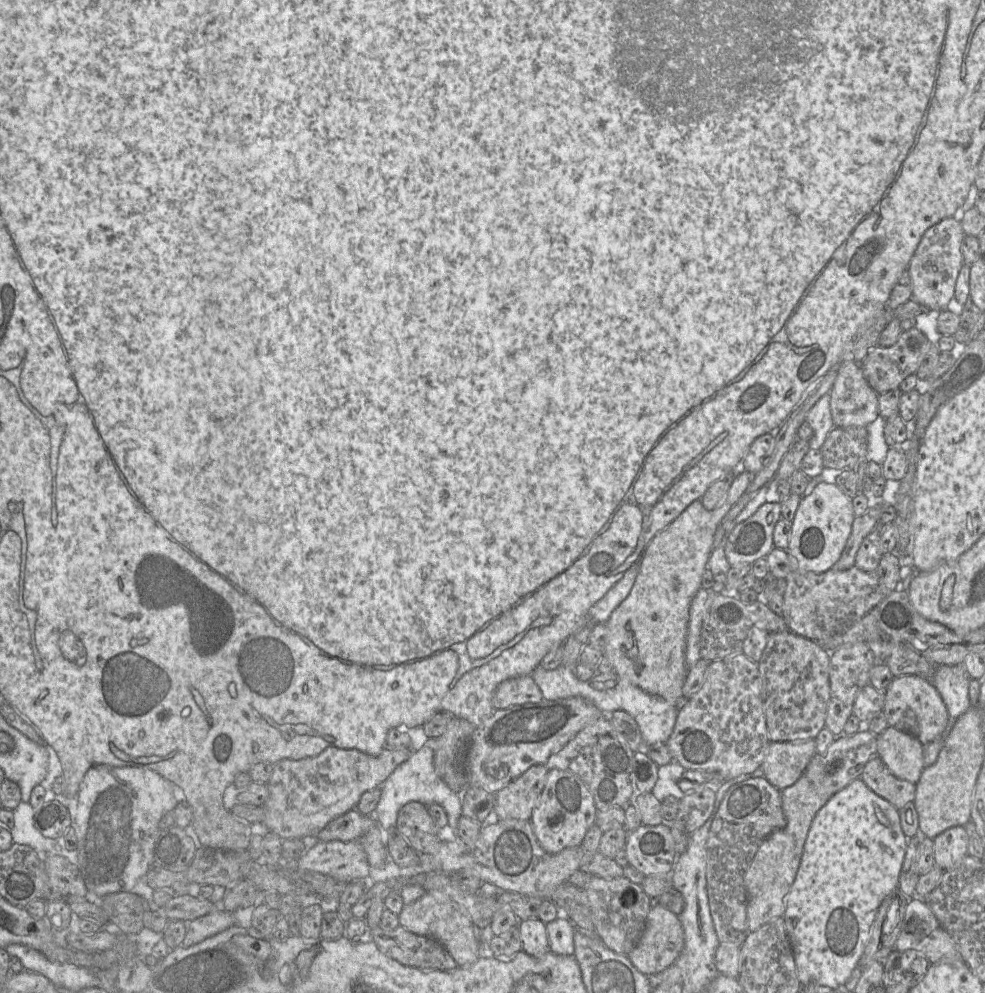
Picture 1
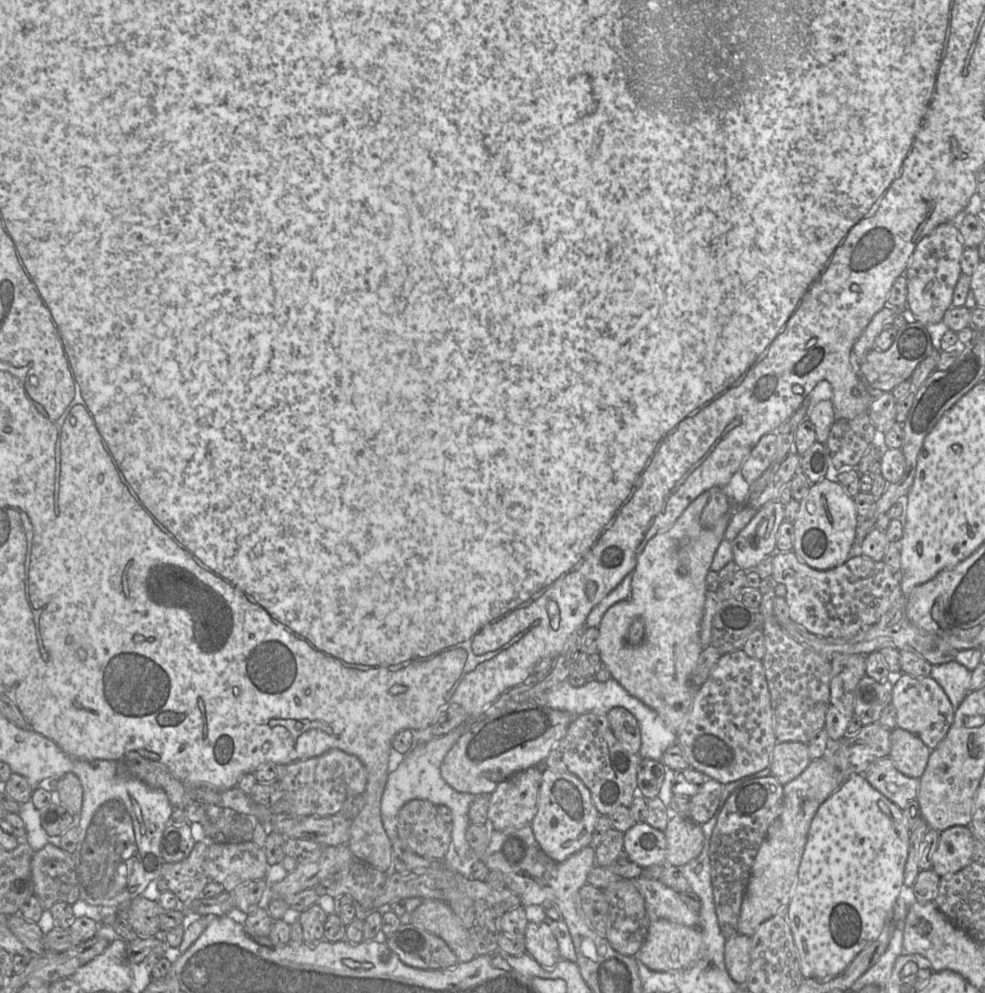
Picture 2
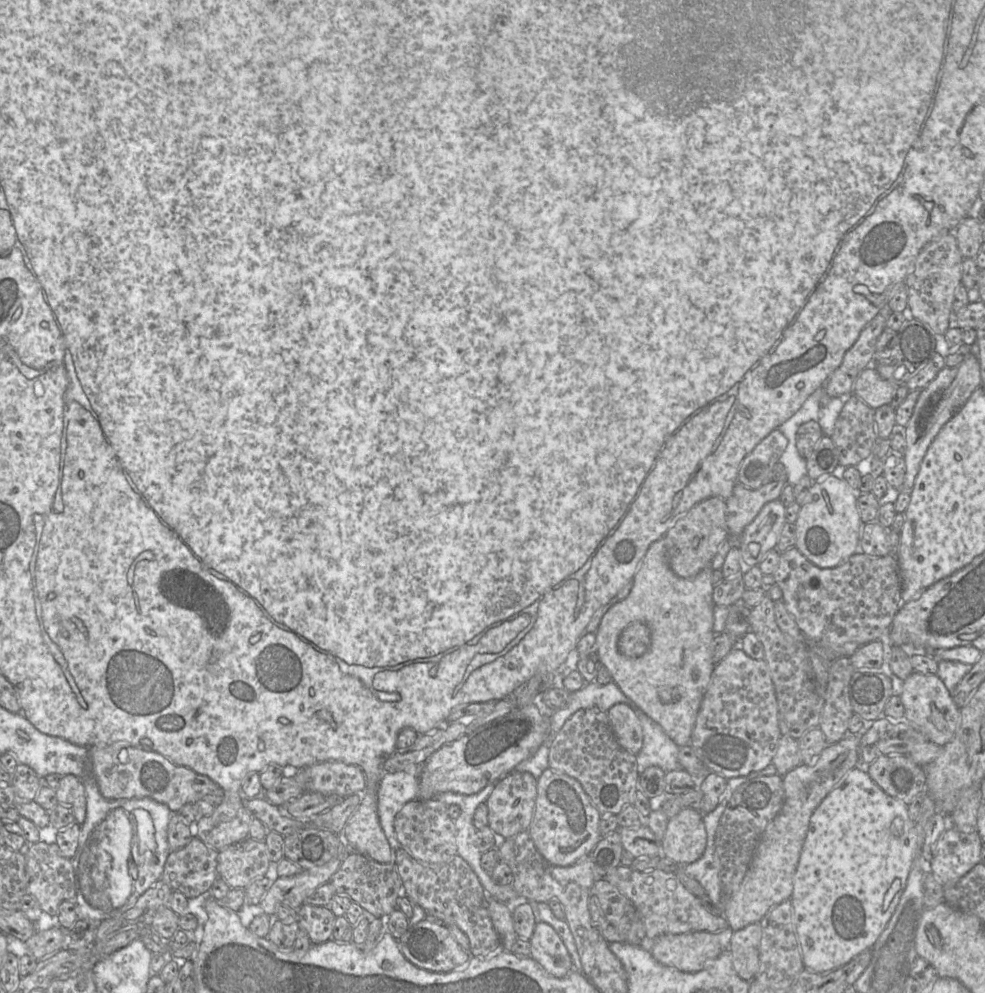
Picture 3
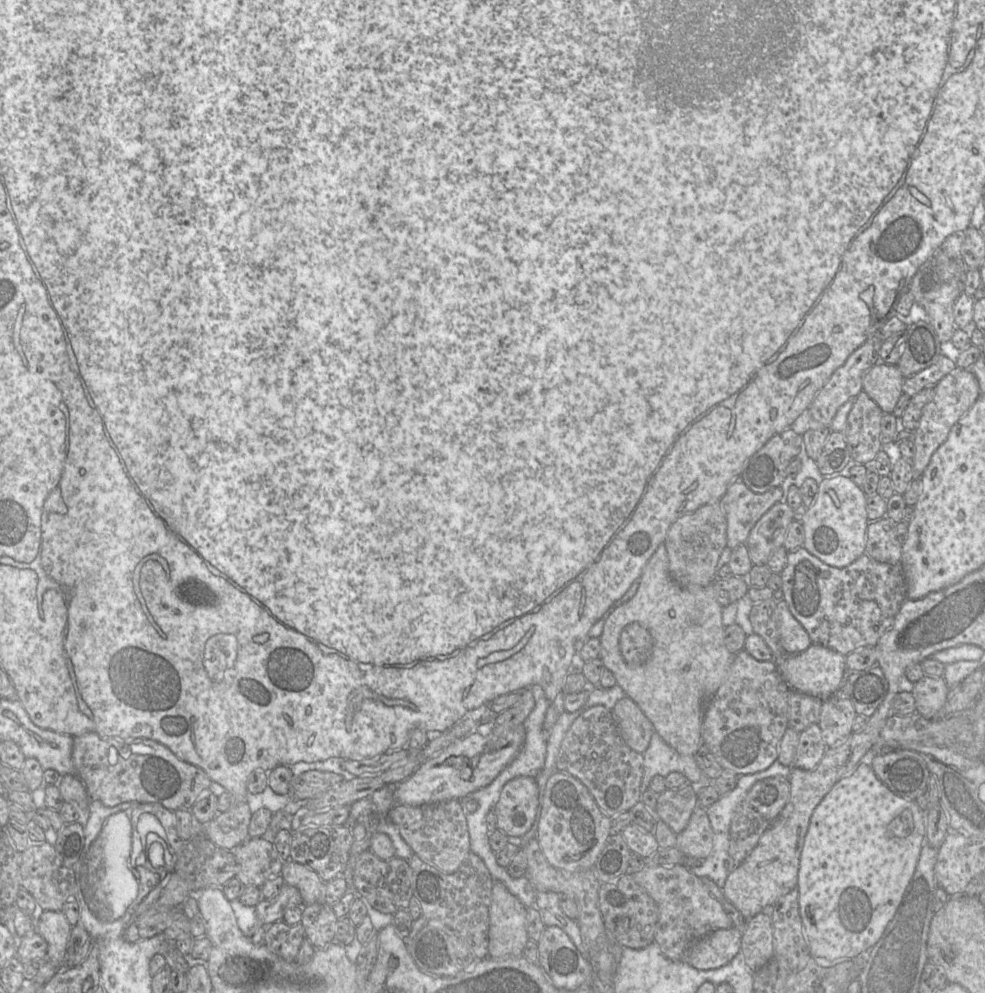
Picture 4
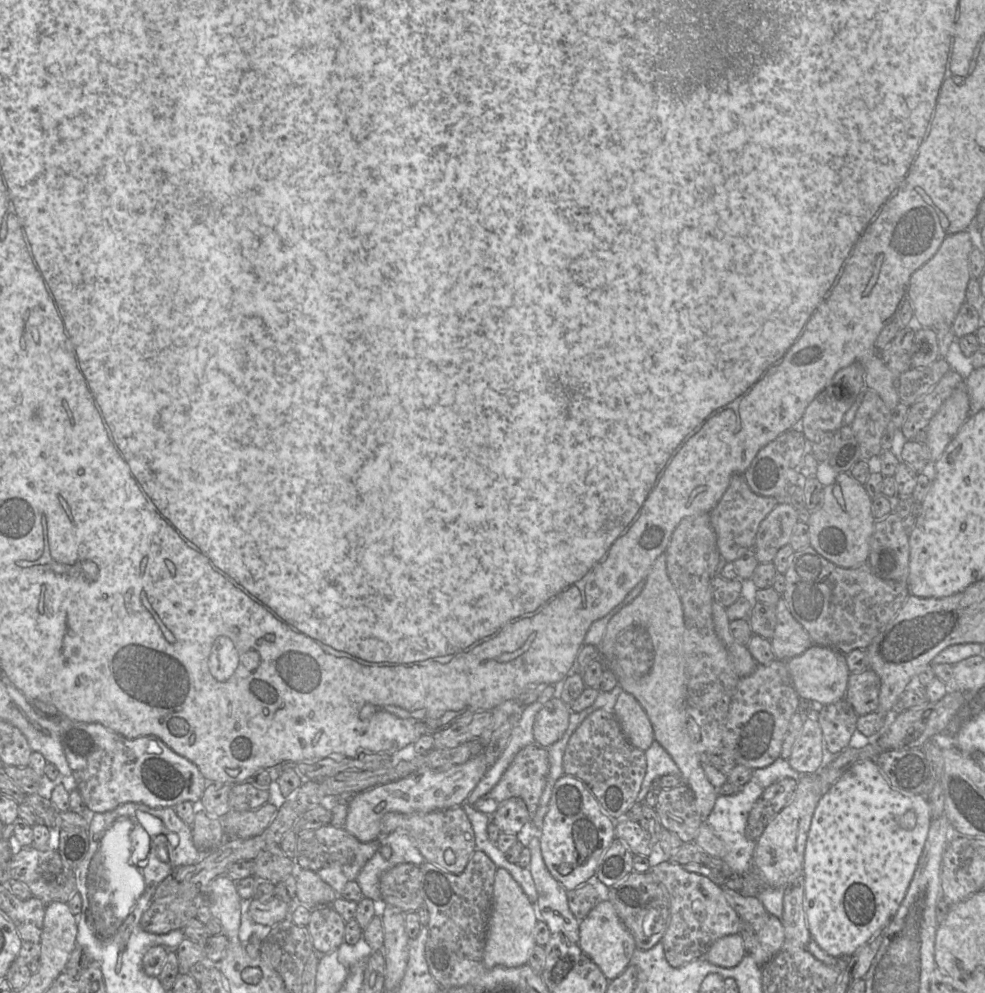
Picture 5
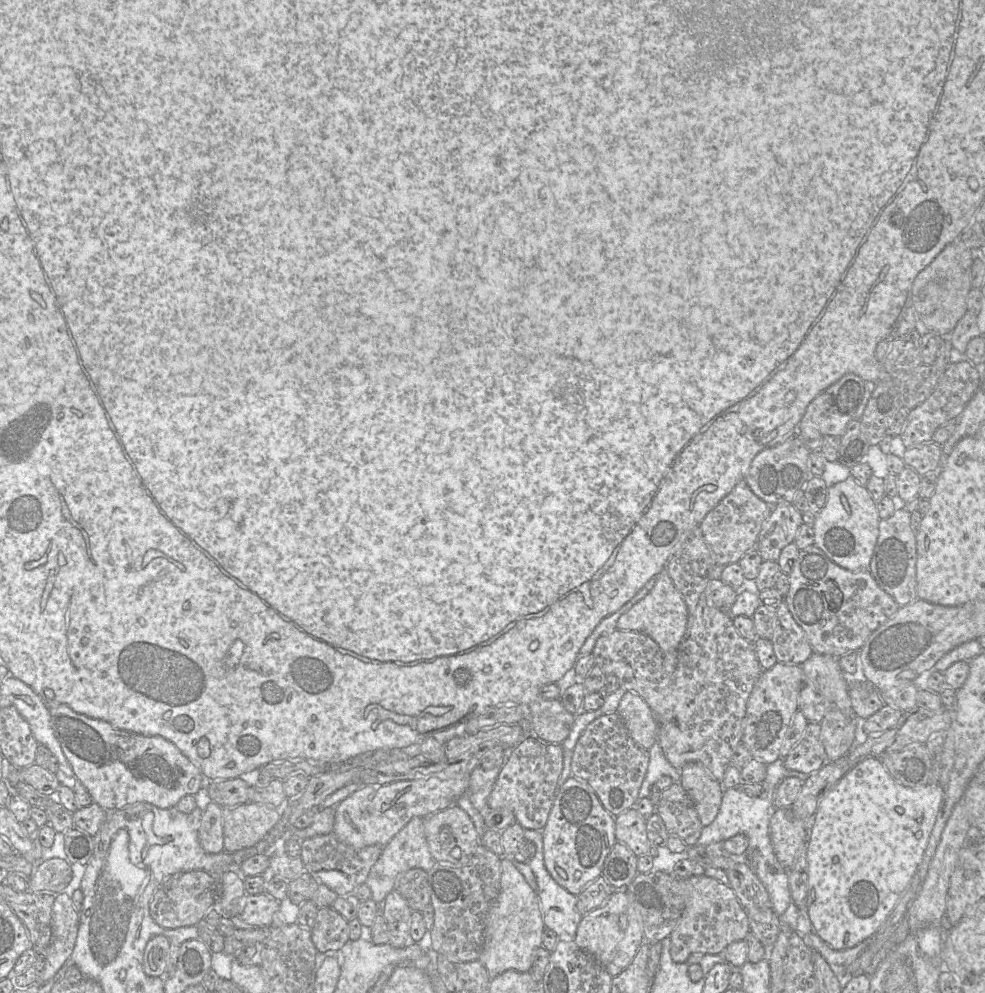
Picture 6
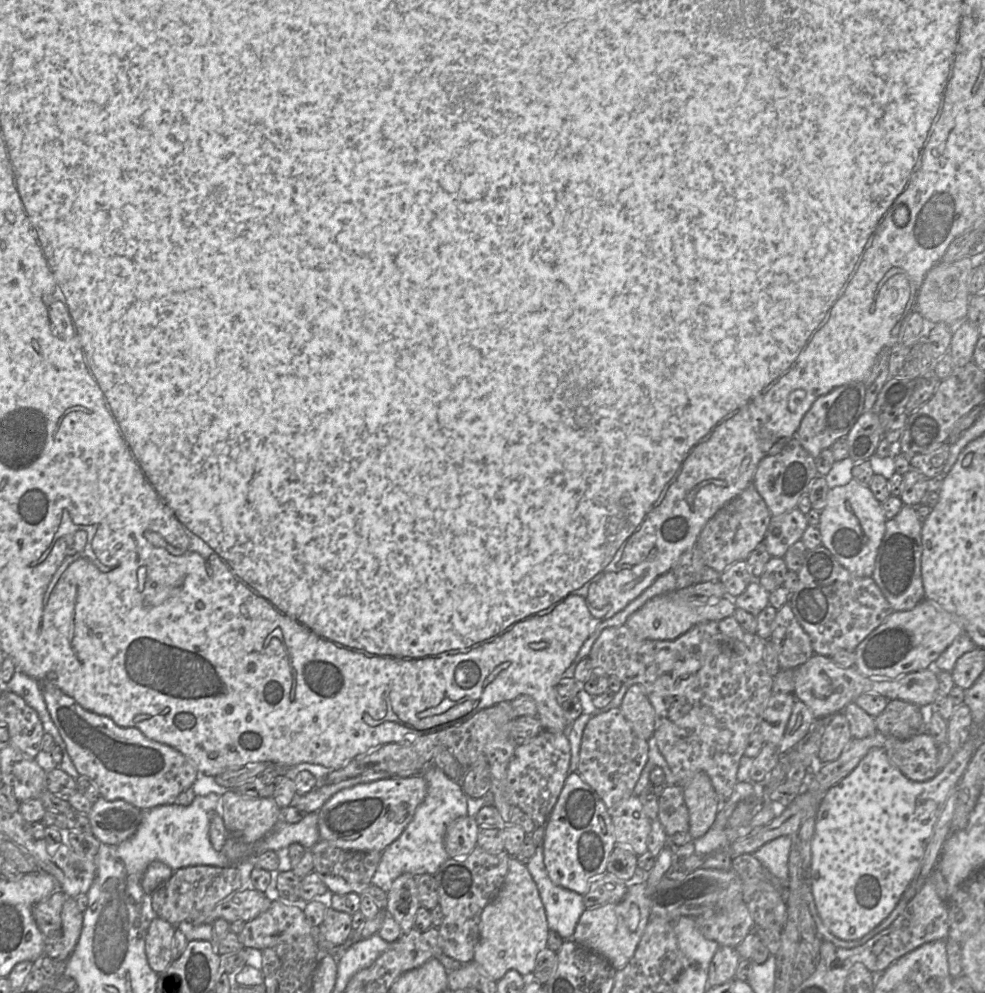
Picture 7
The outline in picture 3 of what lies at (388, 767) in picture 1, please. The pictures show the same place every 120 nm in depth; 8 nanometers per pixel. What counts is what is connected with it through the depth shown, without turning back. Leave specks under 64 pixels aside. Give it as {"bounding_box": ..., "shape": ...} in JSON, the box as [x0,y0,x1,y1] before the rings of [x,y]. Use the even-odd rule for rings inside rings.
{"bounding_box":[294,761,366,798],"shape":[[[327,761],[299,768],[294,778],[305,787],[306,792],[319,792],[326,796],[346,798],[362,794],[366,789],[362,769],[344,762]]]}

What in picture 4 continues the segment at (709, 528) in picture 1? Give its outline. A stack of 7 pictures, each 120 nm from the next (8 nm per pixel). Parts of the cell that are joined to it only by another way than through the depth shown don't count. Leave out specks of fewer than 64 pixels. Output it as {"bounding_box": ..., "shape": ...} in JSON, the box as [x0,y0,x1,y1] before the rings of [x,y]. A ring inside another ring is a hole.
{"bounding_box":[599,544,734,756],"shape":[[[661,544],[645,565],[636,594],[610,613],[599,636],[600,659],[604,667],[613,673],[616,684],[641,708],[655,731],[681,755],[694,756],[703,744],[702,722],[706,705],[725,680],[734,656],[724,643],[722,608],[713,585],[683,587],[673,580],[666,547]],[[631,623],[643,625],[653,638],[652,653],[642,665],[629,665],[621,654],[620,635],[624,627]]]}

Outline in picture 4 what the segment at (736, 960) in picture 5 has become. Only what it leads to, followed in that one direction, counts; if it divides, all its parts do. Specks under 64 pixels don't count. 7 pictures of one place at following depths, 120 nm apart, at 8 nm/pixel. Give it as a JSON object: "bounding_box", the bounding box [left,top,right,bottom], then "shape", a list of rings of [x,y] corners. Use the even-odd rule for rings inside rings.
{"bounding_box":[683,926,742,970],"shape":[[[734,926],[715,930],[692,943],[683,961],[698,970],[725,966],[741,952],[741,935],[742,933]]]}

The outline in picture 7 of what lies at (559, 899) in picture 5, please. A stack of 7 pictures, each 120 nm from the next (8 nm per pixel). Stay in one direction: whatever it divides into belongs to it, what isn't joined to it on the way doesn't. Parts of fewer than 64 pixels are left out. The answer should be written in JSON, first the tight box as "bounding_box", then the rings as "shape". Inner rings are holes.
{"bounding_box":[526,844,586,940],"shape":[[[544,844],[537,846],[526,865],[537,885],[549,929],[559,933],[565,940],[573,940],[576,926],[586,909],[583,896],[551,881],[544,864]]]}

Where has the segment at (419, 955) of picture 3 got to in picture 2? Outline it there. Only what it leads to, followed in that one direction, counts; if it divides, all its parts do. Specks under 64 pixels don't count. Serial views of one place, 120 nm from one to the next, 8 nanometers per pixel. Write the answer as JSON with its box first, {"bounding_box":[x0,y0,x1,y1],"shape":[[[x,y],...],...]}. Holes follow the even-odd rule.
{"bounding_box":[385,919,459,969],"shape":[[[402,919],[400,927],[385,940],[388,948],[400,960],[411,967],[420,969],[445,969],[459,963],[456,954],[440,937],[424,928]]]}

